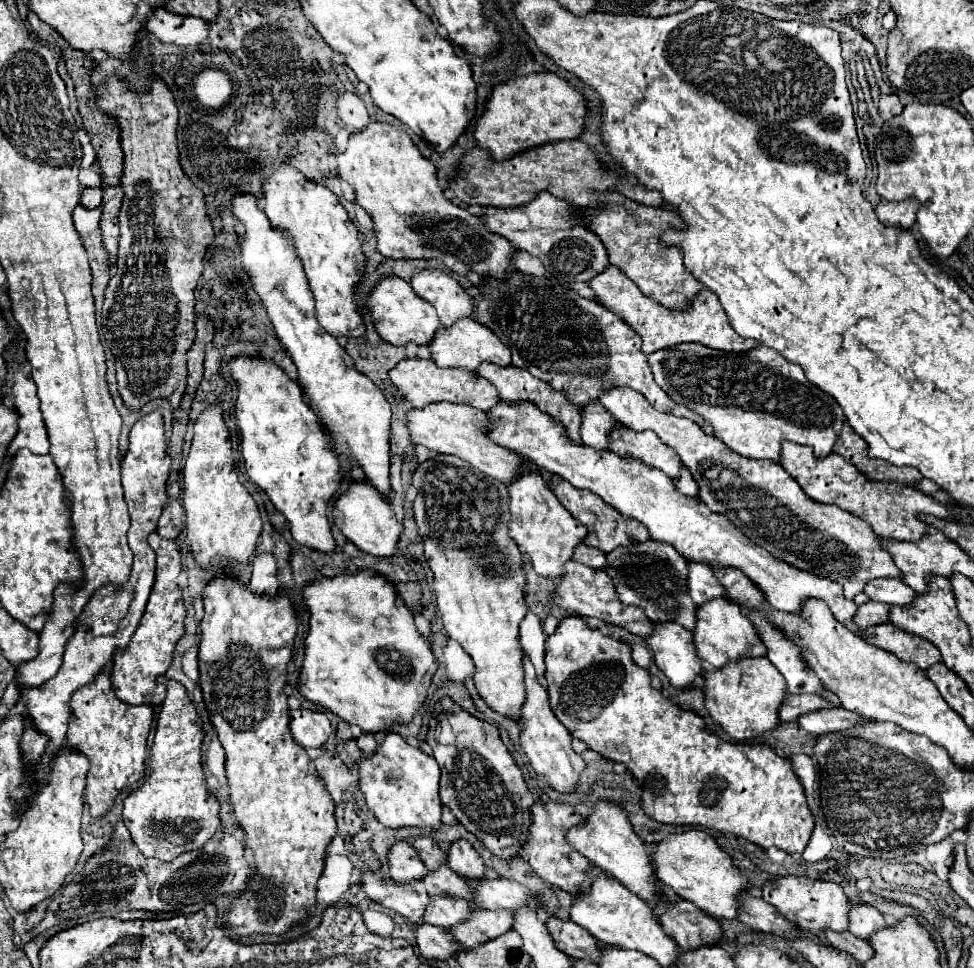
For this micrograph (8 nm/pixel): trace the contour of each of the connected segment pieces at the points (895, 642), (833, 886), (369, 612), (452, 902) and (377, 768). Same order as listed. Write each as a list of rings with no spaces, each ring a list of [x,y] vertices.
[[[890,624],[878,626],[874,630],[874,636],[870,636],[870,638],[874,640],[876,646],[886,648],[888,652],[892,652],[894,656],[898,656],[904,662],[916,664],[920,670],[928,670],[932,664],[942,660],[938,648],[932,646],[928,640],[922,640],[920,636],[892,628]]]
[[[784,876],[784,878],[774,878],[764,884],[762,888],[762,898],[772,904],[782,916],[798,924],[802,930],[822,936],[824,930],[834,930],[834,932],[844,932],[848,930],[848,912],[850,912],[850,902],[844,890],[836,882],[826,882],[826,880],[812,880],[812,878],[800,878],[800,876]]]
[[[374,570],[342,574],[336,578],[320,578],[304,586],[304,600],[310,610],[310,632],[306,638],[306,656],[298,680],[304,698],[334,712],[346,724],[356,724],[366,734],[388,730],[394,722],[408,724],[422,708],[438,662],[430,650],[430,642],[418,634],[414,614],[400,600],[394,584]]]
[[[434,896],[434,898],[430,898],[424,920],[428,924],[438,926],[438,928],[450,930],[456,924],[468,920],[468,916],[470,916],[470,904],[468,902],[456,900],[450,896]]]
[[[388,734],[374,756],[360,764],[360,788],[370,812],[388,828],[440,828],[442,802],[438,798],[440,768],[432,756],[412,748],[402,736]]]

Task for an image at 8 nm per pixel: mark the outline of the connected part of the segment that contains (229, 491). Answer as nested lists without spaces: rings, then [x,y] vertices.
[[[210,404],[194,424],[194,440],[184,464],[182,486],[186,530],[194,560],[202,568],[208,568],[212,558],[222,554],[224,558],[246,564],[262,532],[262,518],[258,512],[258,504],[240,484],[234,470],[230,432],[224,422],[220,404]]]

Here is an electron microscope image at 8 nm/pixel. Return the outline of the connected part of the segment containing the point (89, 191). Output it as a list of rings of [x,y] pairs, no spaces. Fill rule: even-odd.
[[[84,188],[80,204],[86,208],[98,208],[102,202],[102,188]]]

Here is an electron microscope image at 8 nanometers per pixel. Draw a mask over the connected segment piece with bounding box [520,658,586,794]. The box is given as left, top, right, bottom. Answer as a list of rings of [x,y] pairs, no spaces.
[[[524,658],[524,672],[526,672],[526,702],[522,708],[522,732],[520,732],[520,746],[522,750],[528,754],[532,768],[536,770],[538,776],[542,776],[546,780],[546,784],[562,794],[572,794],[576,792],[578,780],[582,770],[586,768],[586,762],[582,760],[580,754],[576,754],[570,746],[570,732],[556,720],[556,716],[550,710],[550,702],[548,702],[548,692],[536,682],[534,676],[534,666],[528,662],[528,658]]]

